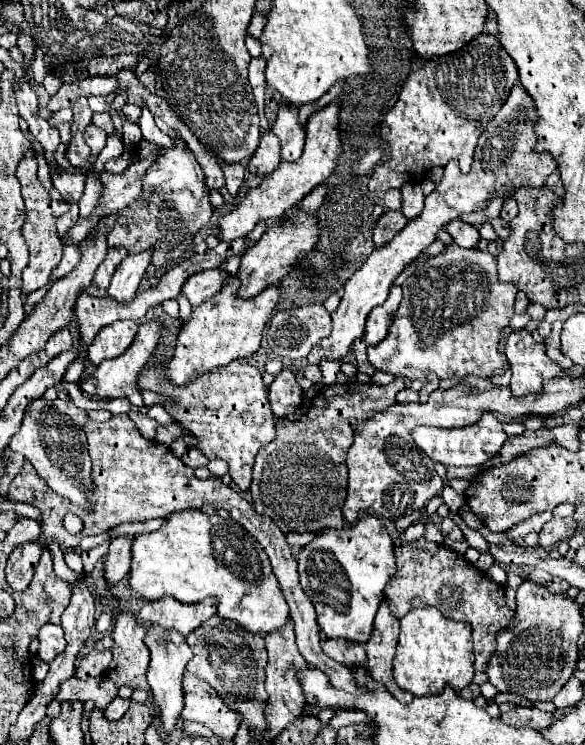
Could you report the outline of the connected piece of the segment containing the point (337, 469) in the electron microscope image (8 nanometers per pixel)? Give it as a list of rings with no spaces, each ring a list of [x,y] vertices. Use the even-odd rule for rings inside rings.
[[[395,378],[387,386],[377,384],[361,384],[361,382],[345,382],[321,388],[317,396],[311,400],[311,408],[299,420],[287,422],[277,420],[277,436],[269,444],[265,444],[253,464],[253,482],[249,486],[249,494],[253,498],[253,506],[259,514],[269,516],[283,532],[315,532],[323,528],[343,528],[345,520],[341,508],[347,496],[347,450],[353,444],[355,426],[375,416],[379,410],[395,404],[395,394],[405,388],[405,382]]]

